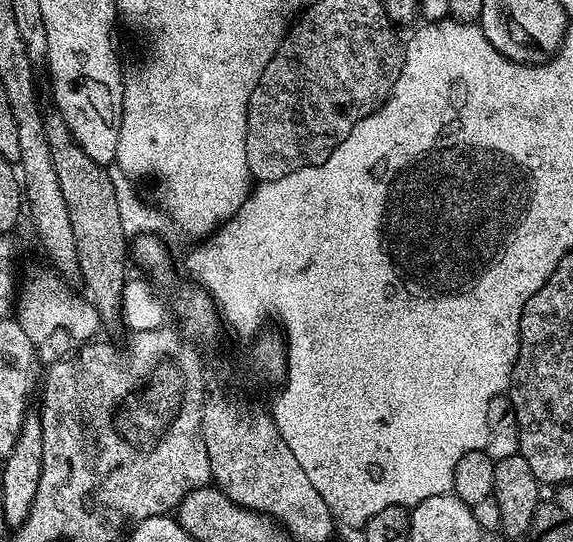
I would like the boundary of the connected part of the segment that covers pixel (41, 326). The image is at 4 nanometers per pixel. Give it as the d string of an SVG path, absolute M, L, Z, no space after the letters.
M46 264L32 267L23 278L21 275L16 290L16 320L36 344L43 344L62 333L75 338L78 344L85 344L97 335L94 333L98 330L100 317L96 308L85 296L74 295L62 282L65 282L63 275Z

